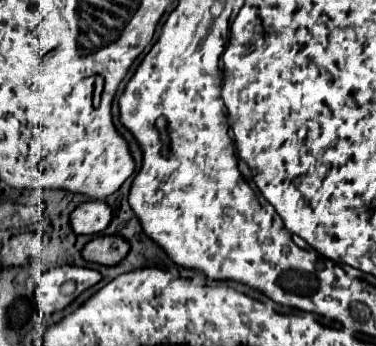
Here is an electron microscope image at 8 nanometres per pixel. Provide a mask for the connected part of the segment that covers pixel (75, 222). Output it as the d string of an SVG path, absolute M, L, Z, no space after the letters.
M86 201L70 213L70 227L76 235L102 233L112 219L112 209L104 201Z

